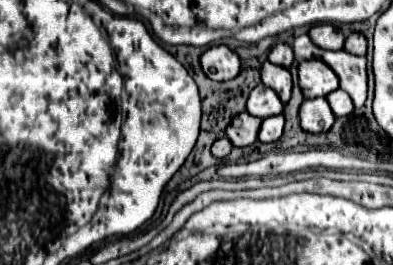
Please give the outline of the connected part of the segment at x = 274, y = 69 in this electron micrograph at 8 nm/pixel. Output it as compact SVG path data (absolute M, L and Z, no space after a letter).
M265 62L261 68L261 82L267 88L273 88L277 92L277 96L281 98L283 104L289 102L291 98L291 74L287 68L283 66L273 66L271 62Z

